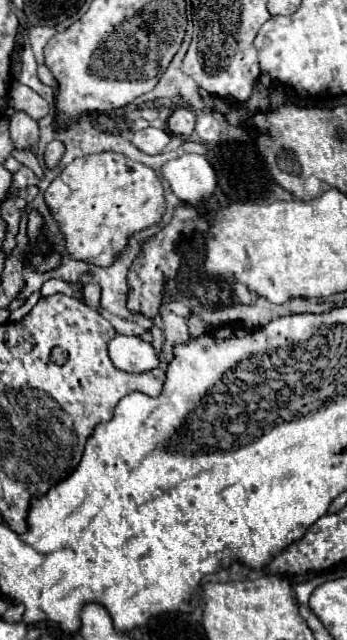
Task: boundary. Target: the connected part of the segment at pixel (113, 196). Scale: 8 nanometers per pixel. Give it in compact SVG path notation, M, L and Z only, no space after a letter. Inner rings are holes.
M113 151L71 161L47 187L45 203L59 223L69 257L99 267L111 267L129 237L157 225L165 213L165 193L155 171Z

